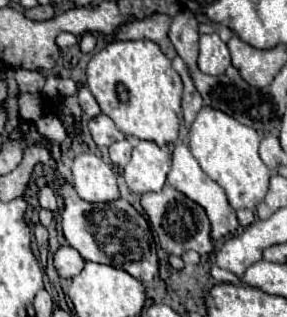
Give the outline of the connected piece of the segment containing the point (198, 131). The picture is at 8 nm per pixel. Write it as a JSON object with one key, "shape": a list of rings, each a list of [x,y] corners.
{"shape":[[[203,107],[189,129],[189,149],[193,157],[199,161],[201,169],[225,189],[233,209],[255,209],[269,189],[271,171],[259,157],[259,143],[261,137],[255,129],[211,107]]]}

